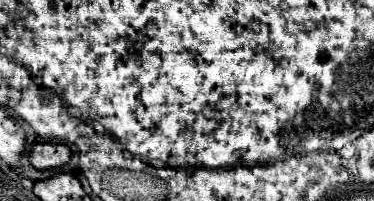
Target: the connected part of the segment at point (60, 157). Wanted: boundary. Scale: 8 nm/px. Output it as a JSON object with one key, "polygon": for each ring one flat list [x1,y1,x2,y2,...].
{"polygon":[[34,143,30,147,30,163,34,169,52,169,68,163,70,149,64,143]]}

